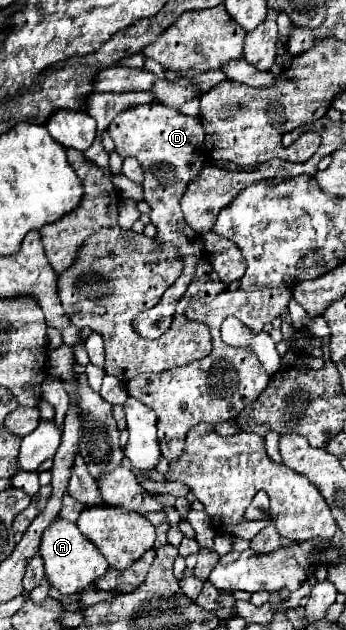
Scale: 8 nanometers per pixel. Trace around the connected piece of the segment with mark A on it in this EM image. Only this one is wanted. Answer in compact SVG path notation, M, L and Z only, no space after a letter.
M62 518L54 520L54 524L50 524L50 528L42 534L40 556L44 560L46 576L48 576L50 584L60 594L84 592L108 570L108 564L106 564L106 558L102 556L102 552L98 552L98 548L94 548L94 544L90 544L90 540L86 540L86 536L80 534L80 530L74 522L68 522Z

